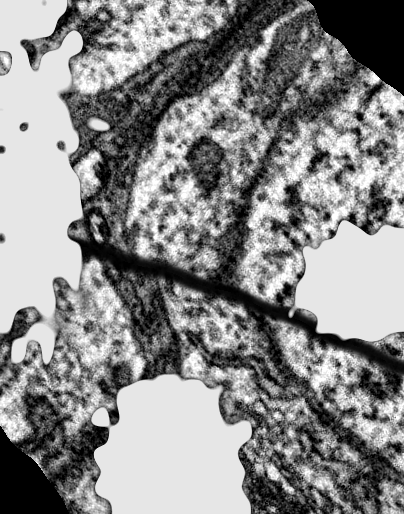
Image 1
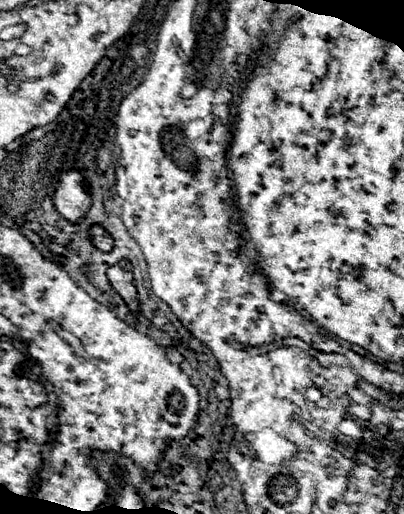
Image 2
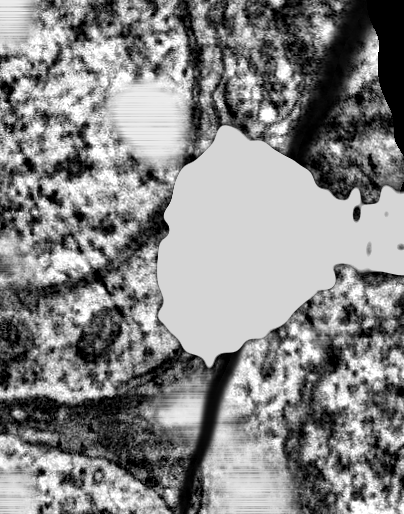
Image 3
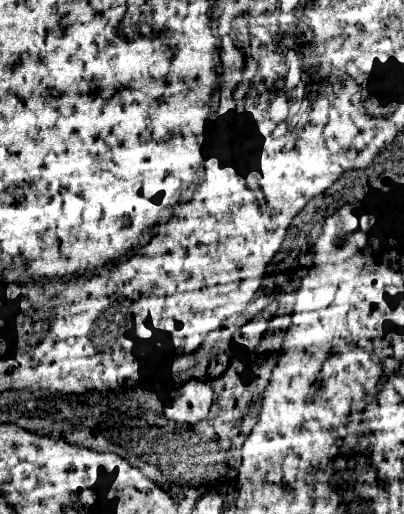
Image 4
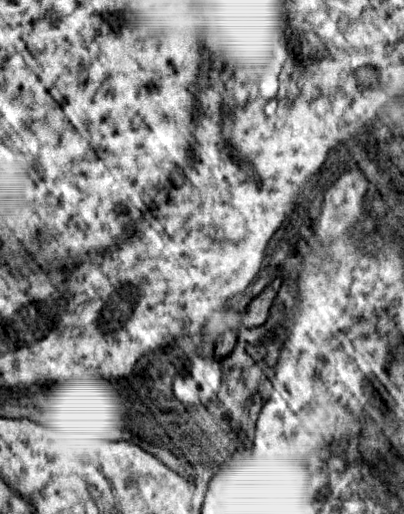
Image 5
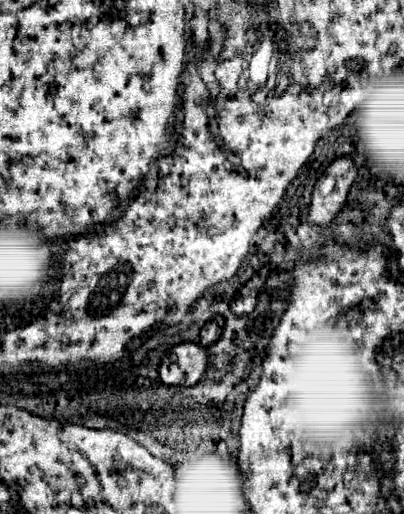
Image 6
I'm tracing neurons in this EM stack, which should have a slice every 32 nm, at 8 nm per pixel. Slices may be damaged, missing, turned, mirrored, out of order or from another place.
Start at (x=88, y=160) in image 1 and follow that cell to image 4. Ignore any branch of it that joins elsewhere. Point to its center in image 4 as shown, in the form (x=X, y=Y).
(x=190, y=405)

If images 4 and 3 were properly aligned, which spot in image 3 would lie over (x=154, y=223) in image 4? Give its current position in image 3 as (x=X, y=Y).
(x=139, y=227)

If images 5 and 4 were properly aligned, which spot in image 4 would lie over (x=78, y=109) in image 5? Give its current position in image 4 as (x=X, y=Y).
(x=87, y=119)

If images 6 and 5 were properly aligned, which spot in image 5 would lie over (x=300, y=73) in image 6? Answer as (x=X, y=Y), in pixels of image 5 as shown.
(x=310, y=83)

